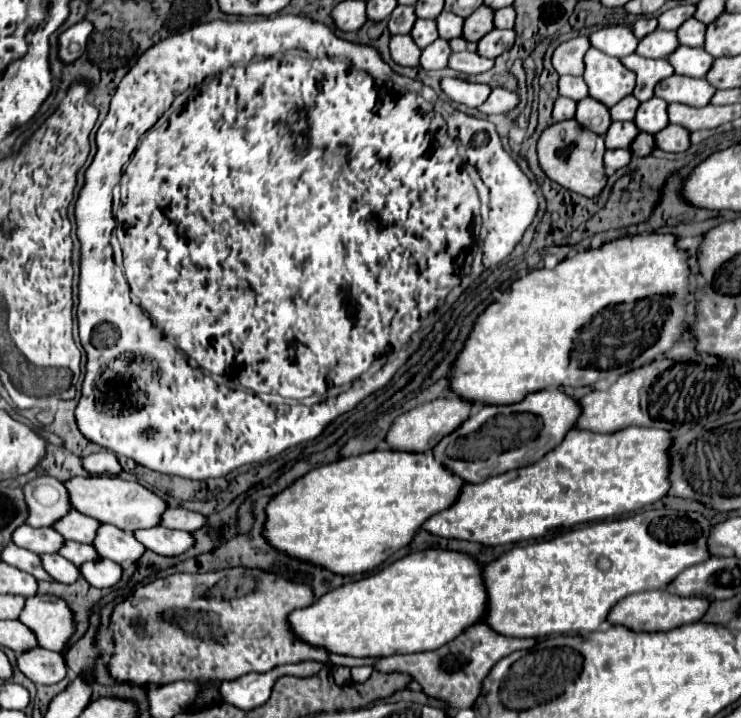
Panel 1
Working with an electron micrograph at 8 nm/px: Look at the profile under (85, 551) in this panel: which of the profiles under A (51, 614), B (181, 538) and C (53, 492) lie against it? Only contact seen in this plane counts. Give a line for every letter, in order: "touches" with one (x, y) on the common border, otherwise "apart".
A: apart
B: apart
C: apart

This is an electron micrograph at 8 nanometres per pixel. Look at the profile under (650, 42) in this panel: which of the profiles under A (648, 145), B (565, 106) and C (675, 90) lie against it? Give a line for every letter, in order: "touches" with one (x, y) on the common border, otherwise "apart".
A: apart
B: apart
C: apart

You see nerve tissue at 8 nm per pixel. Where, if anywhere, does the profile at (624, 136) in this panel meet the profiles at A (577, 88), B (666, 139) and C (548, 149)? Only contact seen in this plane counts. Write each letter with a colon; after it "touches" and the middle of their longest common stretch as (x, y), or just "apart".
A: apart
B: apart
C: touches (604, 143)

